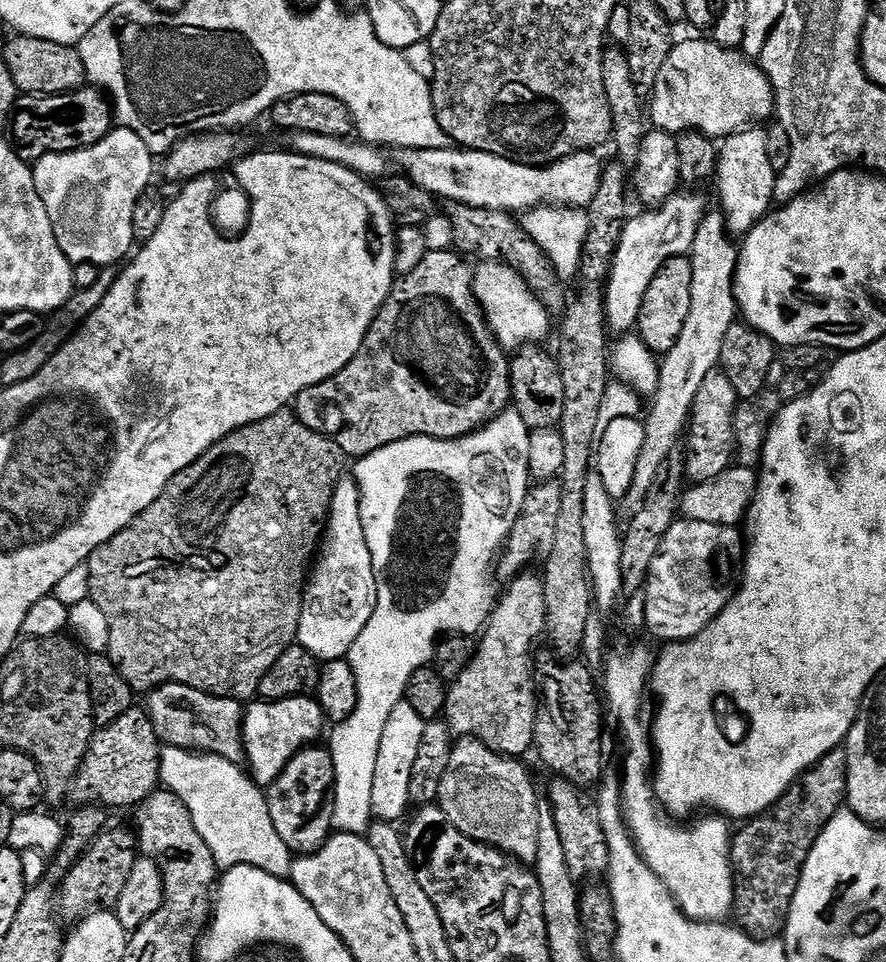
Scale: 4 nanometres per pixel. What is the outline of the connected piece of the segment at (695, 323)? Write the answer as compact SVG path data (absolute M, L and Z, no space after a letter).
M709 211L699 224L694 246L690 253L693 267L693 281L690 284L690 311L677 342L659 363L659 382L651 397L650 410L643 421L644 436L642 451L638 454L634 470L634 482L628 491L627 499L638 504L645 498L658 467L666 460L670 452L677 449L678 436L685 433L688 417L694 398L706 374L715 371L722 352L722 340L726 332L736 322L738 309L734 291L738 250L733 246L723 222L723 213Z

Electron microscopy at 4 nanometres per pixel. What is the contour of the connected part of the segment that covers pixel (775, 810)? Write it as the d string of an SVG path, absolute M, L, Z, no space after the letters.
M838 747L830 754L826 754L813 766L807 768L790 787L771 806L759 816L749 819L743 825L741 832L737 831L732 838L732 867L736 882L744 884L762 884L766 886L766 894L788 894L794 898L796 887L800 881L800 871L804 869L806 858L820 837L820 830L830 822L832 815L845 807L848 795L848 779L846 778L846 754L843 747Z

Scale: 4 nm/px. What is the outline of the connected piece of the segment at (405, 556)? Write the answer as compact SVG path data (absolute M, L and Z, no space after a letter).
M509 406L504 409L495 419L488 421L479 430L473 430L468 433L463 439L457 440L435 440L429 436L408 436L405 440L398 442L390 442L386 446L382 446L378 450L374 450L368 456L361 456L355 461L356 473L354 479L358 487L360 487L360 518L362 520L362 530L364 537L368 543L370 550L370 558L374 566L374 578L376 579L376 606L372 610L370 622L366 622L366 626L358 638L352 643L352 649L348 651L346 657L349 664L352 665L354 674L356 675L356 685L358 686L358 698L354 710L348 715L345 720L339 721L335 725L336 728L332 732L332 744L330 743L330 751L332 761L334 762L334 786L332 787L332 826L336 832L349 832L355 836L364 836L368 830L370 821L373 819L372 801L374 794L374 768L377 765L378 746L381 745L382 730L386 726L386 720L390 716L390 712L396 704L405 699L408 683L410 678L420 668L431 665L433 663L436 646L438 641L445 634L459 634L461 636L475 637L477 633L483 629L488 623L488 617L492 615L494 601L498 596L498 588L492 585L491 572L494 572L494 561L497 559L498 553L503 549L504 543L508 540L510 530L516 521L512 516L502 516L502 520L498 516L474 516L466 520L466 504L462 502L462 496L466 494L466 480L468 480L467 465L464 461L471 454L480 454L480 450L486 450L484 456L488 456L488 452L500 454L500 458L504 460L504 464L508 464L506 472L508 472L508 480L510 480L510 492L512 492L512 512L518 510L524 511L524 499L530 487L530 477L528 475L528 463L530 462L530 438L528 437L530 429L526 426L526 422L522 422L522 414L518 414L515 407Z

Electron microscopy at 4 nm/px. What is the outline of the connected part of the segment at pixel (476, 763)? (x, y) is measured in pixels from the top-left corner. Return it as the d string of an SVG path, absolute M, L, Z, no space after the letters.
M461 739L442 774L438 807L466 838L489 844L521 862L532 862L542 851L540 812L536 809L536 788L520 763L490 750L481 740Z

